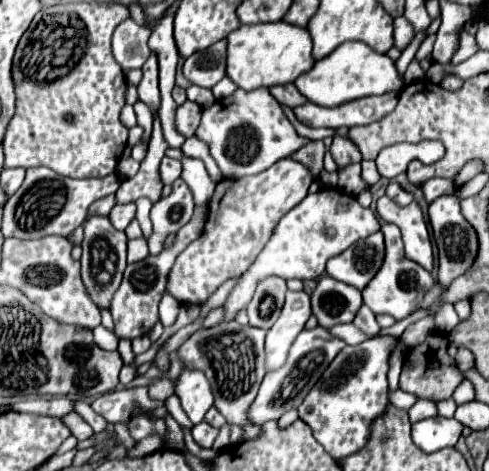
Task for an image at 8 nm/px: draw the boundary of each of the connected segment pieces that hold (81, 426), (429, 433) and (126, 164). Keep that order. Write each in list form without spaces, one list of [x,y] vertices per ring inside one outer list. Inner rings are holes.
[[[76,412],[66,414],[66,416],[62,418],[62,422],[64,422],[64,426],[70,428],[70,432],[72,432],[78,440],[86,440],[86,438],[90,438],[90,436],[94,434],[94,430],[90,428],[90,424],[88,424],[80,414],[76,414]]]
[[[426,418],[412,424],[412,440],[424,452],[436,452],[446,446],[456,446],[462,434],[462,424],[454,418]]]
[[[122,158],[120,164],[118,164],[116,174],[118,174],[120,178],[130,178],[130,176],[134,176],[134,174],[138,172],[138,166],[140,166],[140,164],[138,164],[134,158]]]

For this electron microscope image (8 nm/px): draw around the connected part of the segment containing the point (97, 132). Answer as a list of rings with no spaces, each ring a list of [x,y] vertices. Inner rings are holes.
[[[66,4],[42,8],[30,28],[18,42],[12,78],[16,90],[16,112],[4,134],[4,166],[48,166],[54,172],[68,178],[98,178],[116,170],[116,164],[128,142],[128,128],[120,120],[120,112],[126,104],[126,76],[112,54],[112,34],[116,26],[130,18],[130,10],[124,4]],[[64,114],[72,114],[74,120],[66,122]]]

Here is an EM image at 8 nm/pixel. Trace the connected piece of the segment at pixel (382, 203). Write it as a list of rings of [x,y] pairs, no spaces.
[[[384,195],[378,199],[376,211],[384,221],[398,224],[404,240],[406,258],[418,262],[424,270],[432,272],[434,262],[428,262],[428,258],[432,258],[432,242],[418,202],[414,200],[412,204],[402,208]]]

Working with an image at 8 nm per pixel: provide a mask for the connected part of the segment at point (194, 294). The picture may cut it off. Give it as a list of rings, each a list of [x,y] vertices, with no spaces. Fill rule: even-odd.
[[[294,160],[276,162],[256,176],[218,182],[208,206],[210,214],[204,226],[204,234],[188,246],[190,278],[182,278],[182,256],[178,256],[170,272],[170,294],[176,296],[182,304],[204,304],[222,282],[244,274],[262,252],[278,220],[286,214],[286,210],[290,210],[306,196],[310,184],[312,176],[308,168]],[[242,212],[248,212],[248,216]]]

